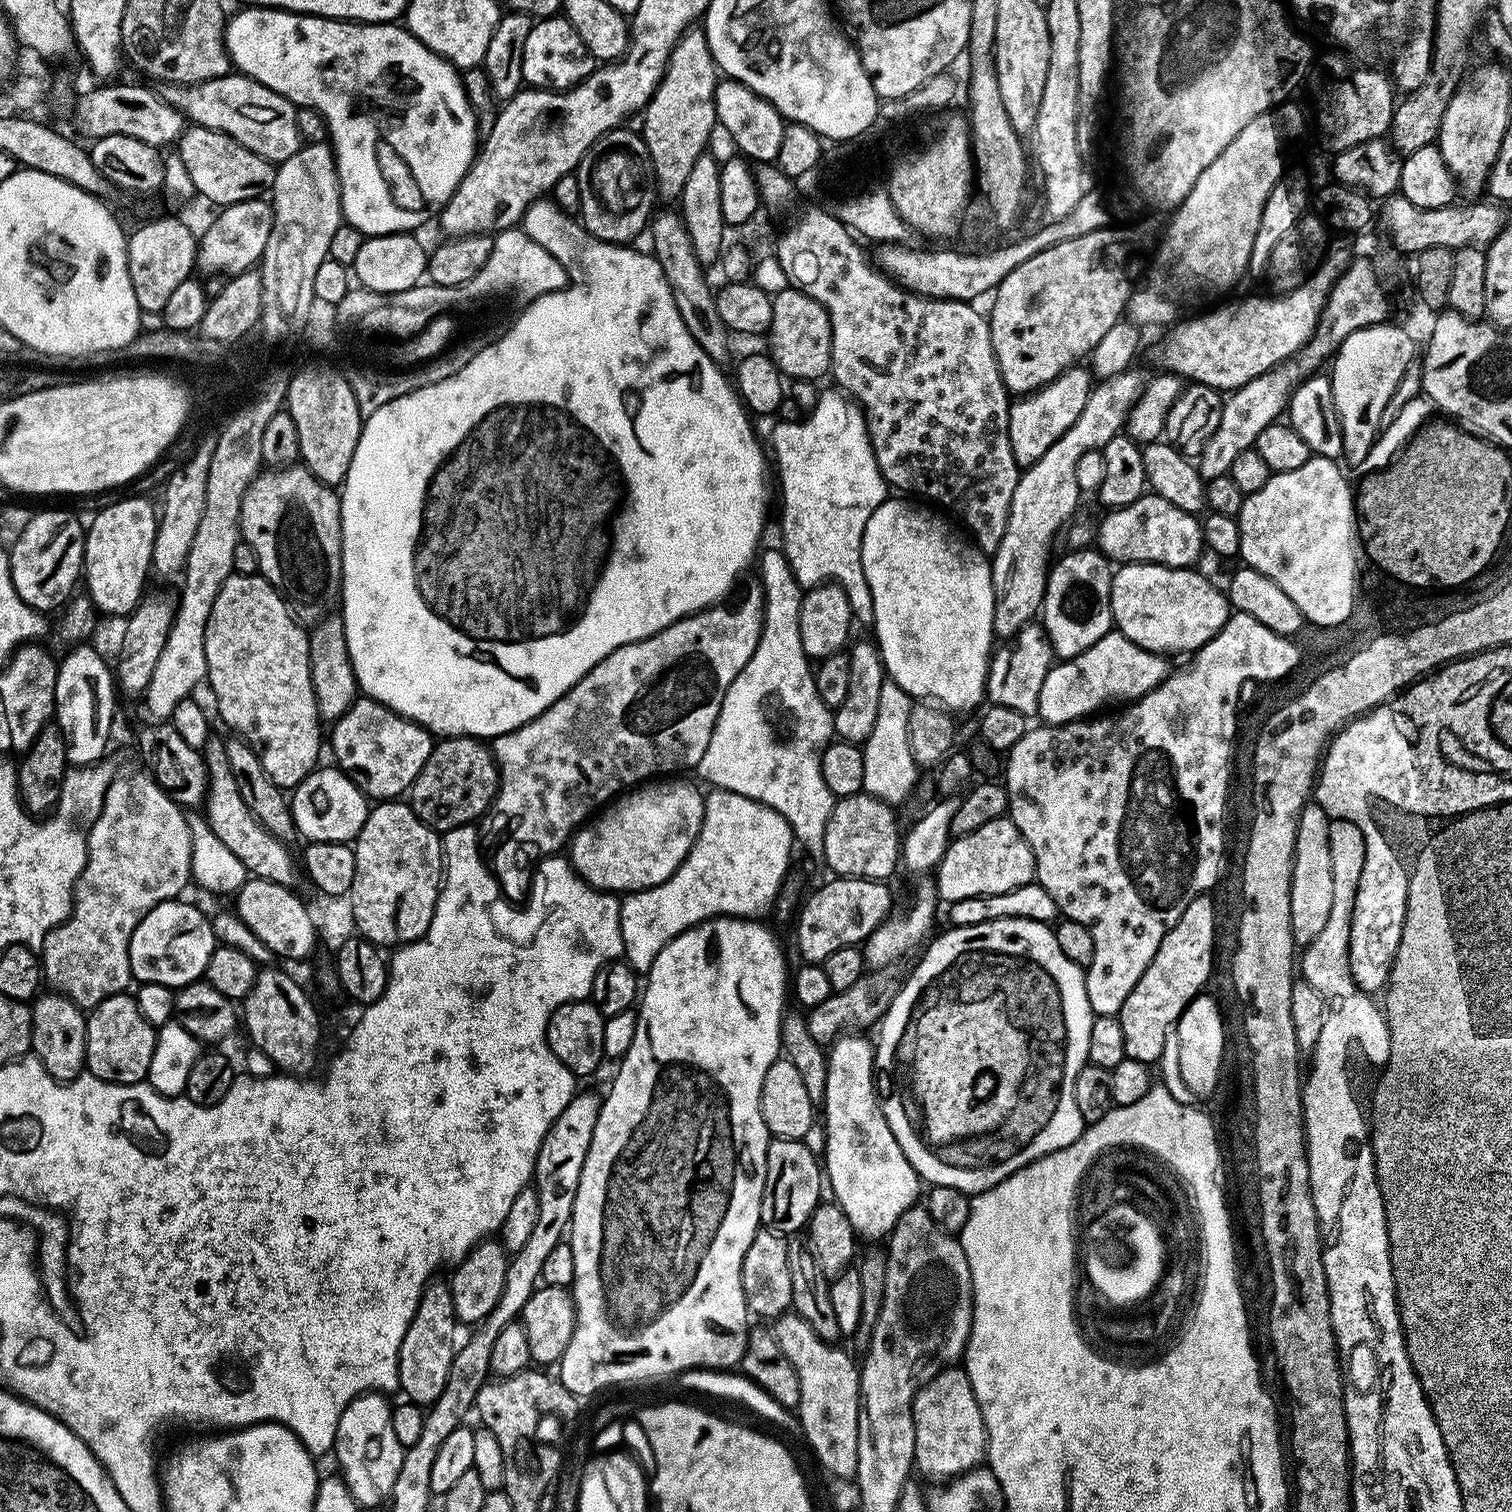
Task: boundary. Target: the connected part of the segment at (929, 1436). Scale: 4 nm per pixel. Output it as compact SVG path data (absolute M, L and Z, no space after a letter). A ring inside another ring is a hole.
M963 1367L944 1368L918 1394L912 1403L914 1418L914 1465L917 1473L929 1476L932 1482L947 1482L953 1476L970 1472L985 1459L988 1435L974 1398L972 1383Z

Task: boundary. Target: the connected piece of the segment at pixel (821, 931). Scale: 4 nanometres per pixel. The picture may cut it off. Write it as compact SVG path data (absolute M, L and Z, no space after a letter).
M832 878L809 900L807 897L794 920L796 944L803 959L810 964L820 964L834 954L834 950L842 950L842 946L863 945L869 934L893 911L888 886L879 880Z

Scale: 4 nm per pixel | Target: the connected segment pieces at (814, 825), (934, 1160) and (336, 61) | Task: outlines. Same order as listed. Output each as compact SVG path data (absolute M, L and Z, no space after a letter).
M779 547L766 548L758 556L758 584L764 590L764 629L750 662L742 666L738 678L730 682L730 690L726 690L718 722L710 734L710 746L706 746L706 754L702 754L698 775L709 780L712 788L725 788L734 794L742 794L782 814L792 827L793 837L799 843L801 840L805 850L820 862L824 858L826 822L834 803L832 792L822 778L820 755L834 736L834 712L826 707L822 698L818 698L814 668L802 650L800 607L804 592L783 551Z
M991 920L978 926L949 927L947 931L923 949L924 957L917 962L908 981L899 985L892 1005L885 1010L878 1024L880 1037L874 1040L874 1064L879 1071L881 1068L886 1075L892 1076L892 1093L882 1100L884 1117L894 1138L898 1138L898 1146L902 1146L902 1154L906 1154L921 1181L932 1186L954 1186L954 1190L975 1194L985 1192L1014 1175L1031 1160L1070 1146L1070 1142L1084 1132L1084 1119L1074 1103L1074 1082L1084 1065L1089 1063L1088 1047L1094 1013L1086 994L1085 969L1062 954L1056 933L1048 924L1037 920Z
M253 6L227 21L224 44L231 67L239 75L262 82L262 86L282 94L291 104L313 108L326 118L328 139L336 156L344 220L365 237L391 232L412 234L431 216L439 217L476 159L476 111L468 101L461 73L399 23L330 20L326 16Z

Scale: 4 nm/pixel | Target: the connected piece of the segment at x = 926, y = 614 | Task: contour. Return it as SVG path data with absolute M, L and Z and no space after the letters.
M889 498L877 506L874 514L870 514L870 522L864 527L862 538L862 570L866 574L866 582L870 586L870 598L874 602L874 618L871 627L876 628L874 643L880 650L880 658L884 662L884 670L887 679L893 680L902 690L909 693L913 698L919 698L924 702L935 702L939 707L949 713L968 712L971 708L981 707L980 699L983 701L986 696L986 685L988 683L988 671L990 657L994 652L994 606L996 595L992 585L992 565L989 557L976 547L971 539L959 536L946 521L939 511L931 507L919 508L916 504L907 504L904 500Z

